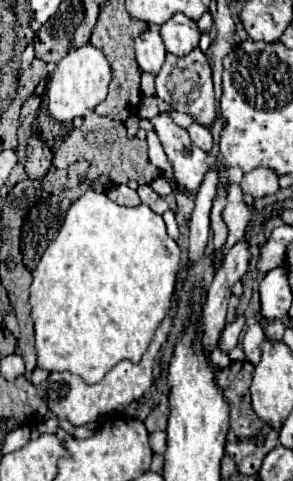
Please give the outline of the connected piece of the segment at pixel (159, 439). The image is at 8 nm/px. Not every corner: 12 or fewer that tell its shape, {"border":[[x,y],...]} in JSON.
{"border":[[155,431],[149,435],[151,449],[163,453],[167,448],[165,431]]}

